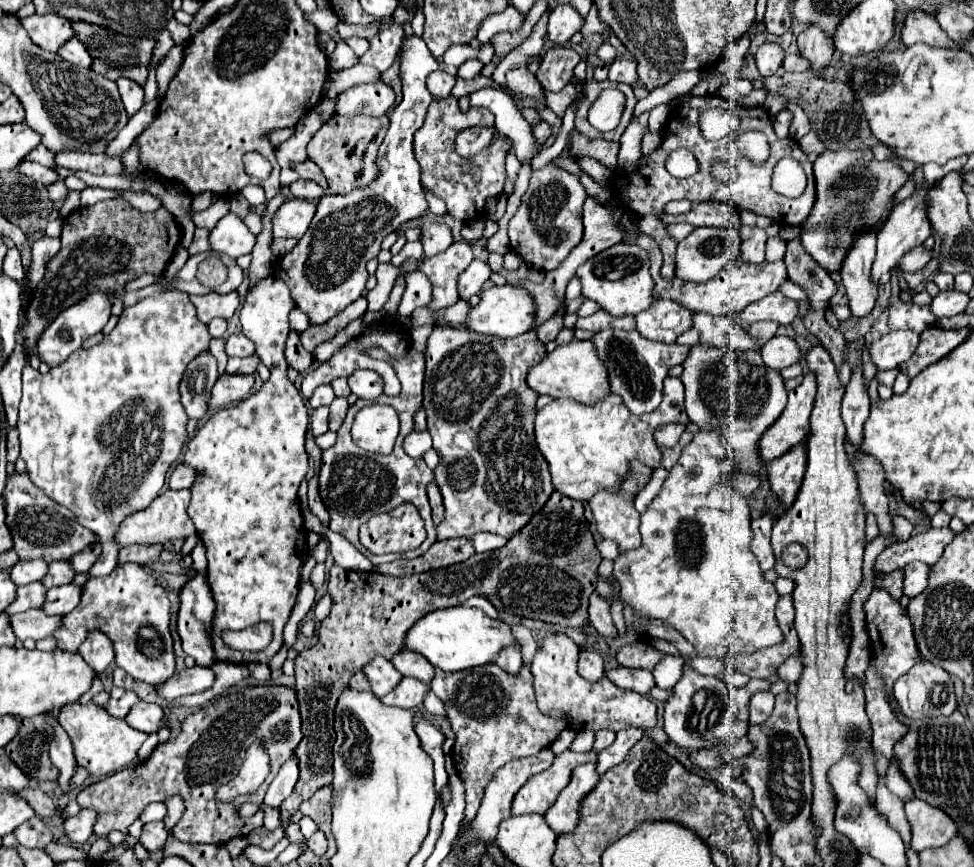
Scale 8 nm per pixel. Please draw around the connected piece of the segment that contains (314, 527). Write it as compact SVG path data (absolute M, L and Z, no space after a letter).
M308 508L302 510L302 516L304 516L304 526L306 526L308 530L318 532L318 534L324 534L324 530L322 530L322 526L320 526L320 520L318 520L318 518L308 510Z

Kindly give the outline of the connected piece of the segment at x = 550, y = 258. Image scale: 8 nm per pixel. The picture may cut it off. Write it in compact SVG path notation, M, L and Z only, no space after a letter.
M548 162L544 168L530 168L530 186L522 196L522 204L516 216L510 220L508 236L510 250L516 252L524 262L550 272L556 270L572 248L582 242L584 224L580 218L582 204L586 200L586 190L574 174L568 174L564 168Z

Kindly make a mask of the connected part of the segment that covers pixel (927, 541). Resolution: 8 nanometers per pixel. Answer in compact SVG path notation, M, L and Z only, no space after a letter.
M928 528L924 532L912 534L904 542L896 542L894 546L888 546L876 560L876 572L892 572L898 568L908 566L914 560L920 560L928 566L934 566L940 560L940 554L944 554L944 548L954 538L952 528Z

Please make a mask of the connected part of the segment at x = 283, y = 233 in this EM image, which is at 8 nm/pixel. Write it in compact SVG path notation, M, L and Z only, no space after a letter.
M294 198L294 200L284 202L272 220L274 238L296 238L296 240L300 240L306 234L314 214L316 214L316 204L310 200Z

